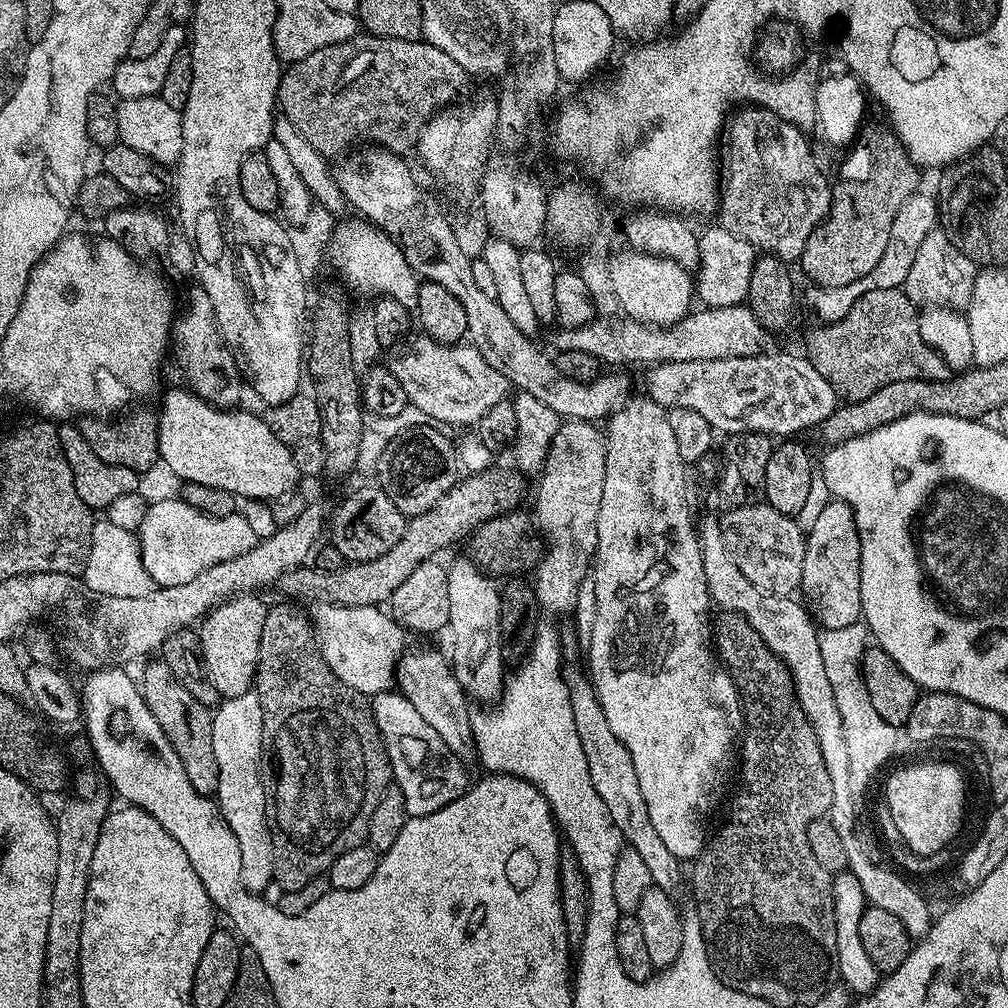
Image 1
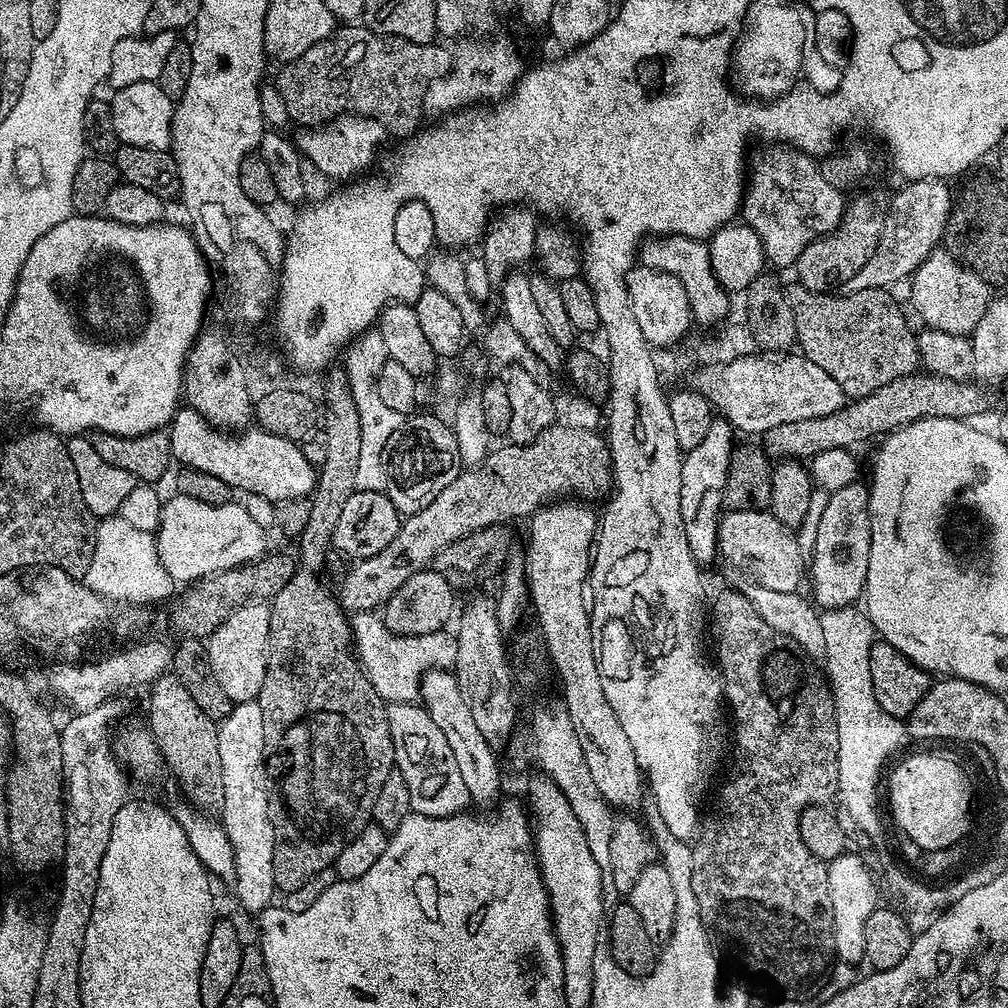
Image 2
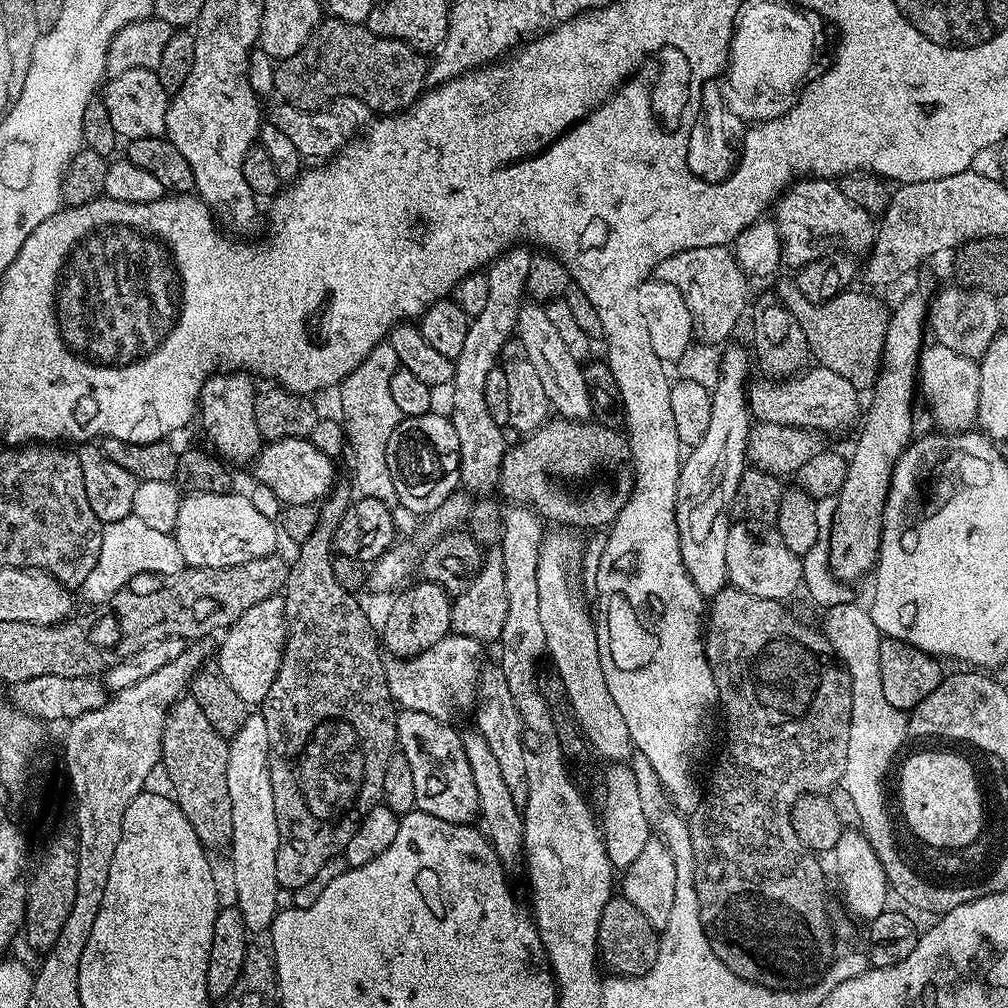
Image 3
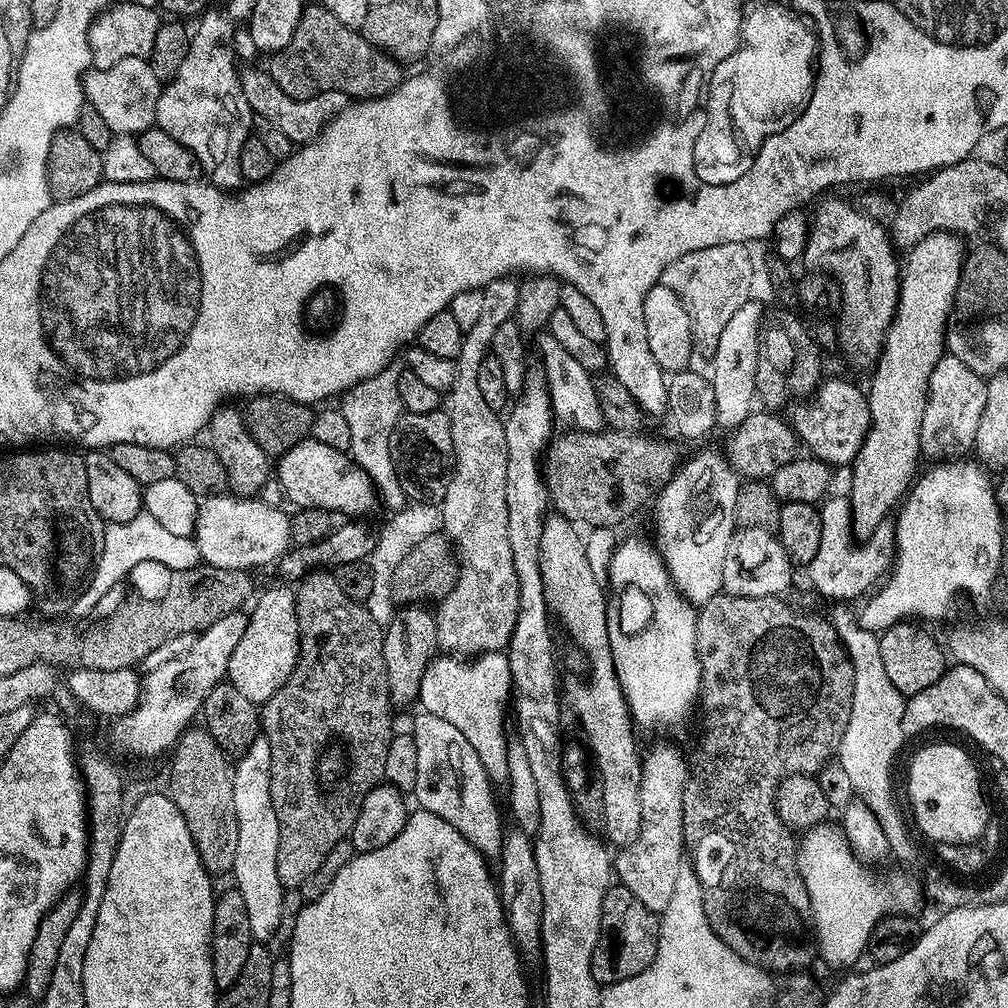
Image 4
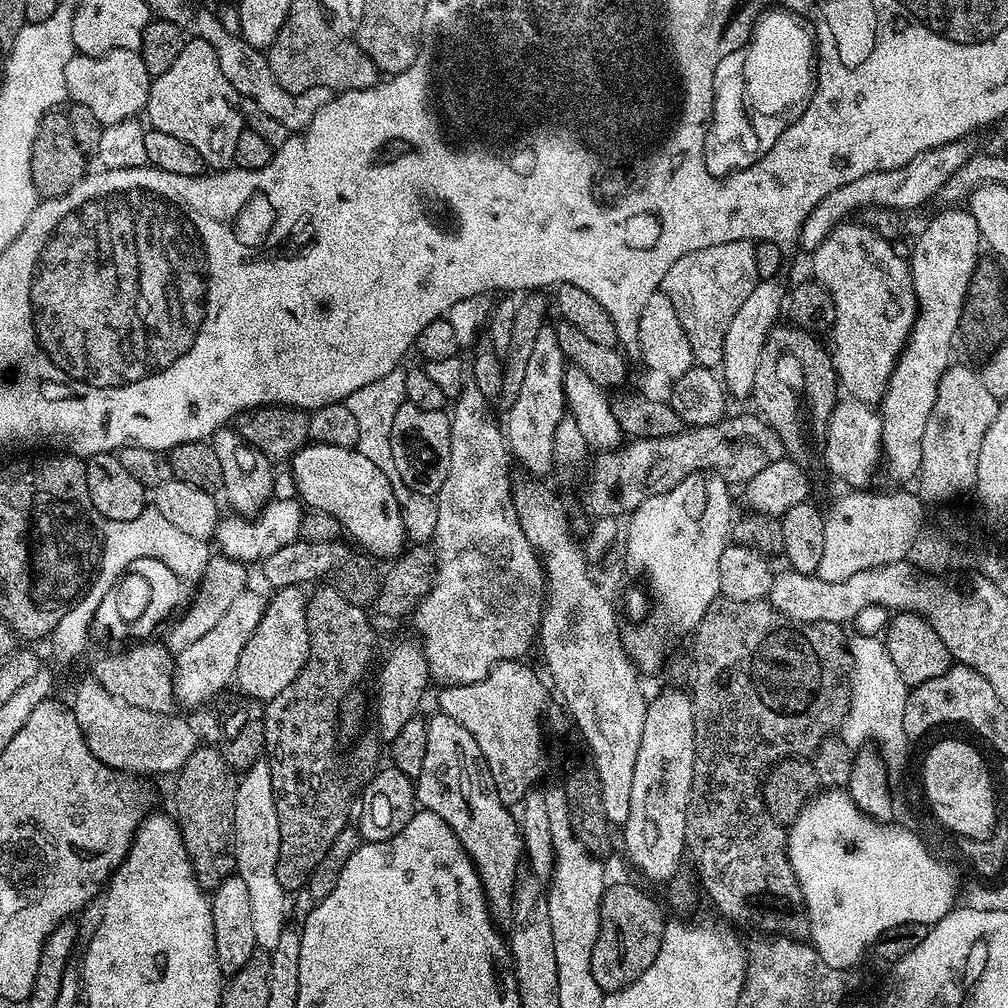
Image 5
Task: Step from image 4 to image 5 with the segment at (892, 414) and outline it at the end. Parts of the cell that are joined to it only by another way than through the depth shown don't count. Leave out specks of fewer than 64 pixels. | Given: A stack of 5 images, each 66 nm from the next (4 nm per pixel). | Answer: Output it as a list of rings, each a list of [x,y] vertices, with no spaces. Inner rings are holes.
[[[950,206],[946,212],[940,212],[920,232],[916,245],[910,255],[912,270],[912,289],[916,295],[916,321],[908,334],[908,342],[896,359],[894,370],[888,379],[888,385],[883,396],[878,401],[878,411],[882,438],[882,464],[888,467],[888,472],[896,480],[908,480],[919,477],[922,466],[922,433],[926,431],[926,421],[930,419],[930,410],[934,408],[934,398],[938,392],[938,382],[942,374],[950,366],[952,356],[952,339],[957,339],[959,318],[963,310],[964,296],[970,286],[971,276],[976,264],[982,259],[982,241],[978,222],[972,217],[971,211],[964,206]]]

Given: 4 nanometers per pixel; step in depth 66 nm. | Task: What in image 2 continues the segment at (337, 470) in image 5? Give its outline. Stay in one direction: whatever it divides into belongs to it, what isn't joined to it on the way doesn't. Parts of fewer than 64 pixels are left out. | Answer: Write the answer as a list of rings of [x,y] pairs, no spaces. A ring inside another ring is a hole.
[[[187,406],[177,407],[175,416],[172,417],[170,427],[167,429],[172,447],[172,459],[179,462],[184,468],[193,468],[206,474],[214,474],[214,478],[222,478],[234,490],[250,490],[250,494],[262,494],[262,498],[273,502],[281,500],[299,500],[311,497],[316,489],[317,469],[306,458],[303,447],[295,440],[278,438],[278,434],[265,432],[259,426],[249,427],[239,434],[229,434],[227,431],[216,428],[202,414]]]

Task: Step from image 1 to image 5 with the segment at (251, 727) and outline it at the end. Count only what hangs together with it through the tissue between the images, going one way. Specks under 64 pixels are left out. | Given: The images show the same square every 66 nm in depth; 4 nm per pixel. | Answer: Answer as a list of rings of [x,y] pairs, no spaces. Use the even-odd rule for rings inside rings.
[[[260,759],[239,777],[238,794],[234,798],[234,830],[236,831],[236,872],[246,882],[250,893],[250,930],[254,930],[257,949],[270,953],[286,929],[284,899],[286,893],[278,882],[278,810],[274,806],[274,786],[267,759]]]

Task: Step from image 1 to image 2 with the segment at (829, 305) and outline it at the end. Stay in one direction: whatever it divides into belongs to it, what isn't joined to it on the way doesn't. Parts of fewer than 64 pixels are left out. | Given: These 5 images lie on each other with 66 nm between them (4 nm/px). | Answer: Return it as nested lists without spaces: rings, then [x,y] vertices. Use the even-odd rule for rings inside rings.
[[[913,180],[903,186],[893,200],[887,201],[882,234],[874,254],[870,254],[870,262],[862,266],[859,287],[887,289],[899,280],[907,281],[944,239],[947,220],[954,207],[954,192],[947,188],[949,185],[943,180]]]

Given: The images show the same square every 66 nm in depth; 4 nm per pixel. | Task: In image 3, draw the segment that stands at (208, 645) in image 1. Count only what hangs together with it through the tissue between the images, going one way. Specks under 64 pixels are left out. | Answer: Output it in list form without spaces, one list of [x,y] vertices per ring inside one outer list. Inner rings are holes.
[[[283,595],[266,598],[266,602],[258,602],[258,606],[250,606],[242,618],[238,618],[232,623],[231,628],[223,633],[224,641],[220,644],[220,665],[218,671],[226,682],[230,682],[230,690],[242,698],[250,706],[263,705],[266,694],[274,682],[274,678],[280,669],[282,654],[284,653],[284,640],[288,637],[288,619],[286,618],[286,606]]]

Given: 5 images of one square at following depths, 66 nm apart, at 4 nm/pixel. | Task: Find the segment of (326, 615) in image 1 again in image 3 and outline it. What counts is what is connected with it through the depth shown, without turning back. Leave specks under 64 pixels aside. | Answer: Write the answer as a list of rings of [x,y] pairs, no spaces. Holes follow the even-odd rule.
[[[449,634],[417,656],[389,659],[384,665],[384,676],[388,680],[388,689],[393,701],[401,709],[428,712],[431,716],[438,717],[445,715],[448,700],[456,708],[471,709],[478,699],[482,664],[476,661],[476,655],[479,654],[480,648],[482,644],[479,640]]]

